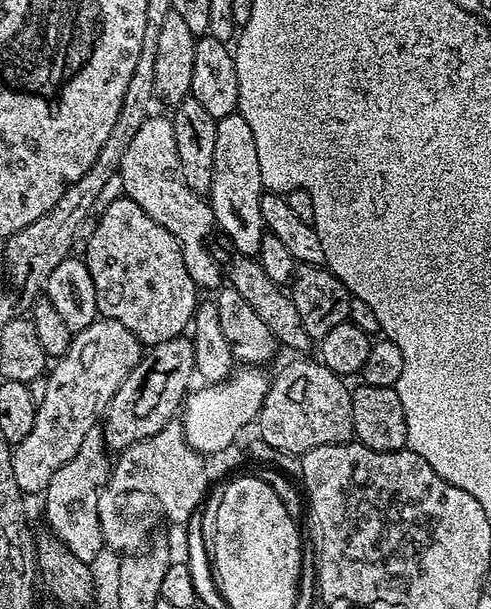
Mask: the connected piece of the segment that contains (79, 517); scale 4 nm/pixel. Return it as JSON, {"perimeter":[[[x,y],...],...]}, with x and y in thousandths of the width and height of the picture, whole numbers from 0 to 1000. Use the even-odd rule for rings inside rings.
{"perimeter":[[[202,703],[175,708],[159,747],[143,754],[102,787],[96,803],[86,811],[90,821],[90,849],[98,854],[96,867],[106,880],[118,883],[159,918],[187,924],[216,897],[208,865],[200,859],[200,819],[220,796],[220,782],[228,778],[230,759],[220,757],[224,739],[212,729],[212,714]]]}

